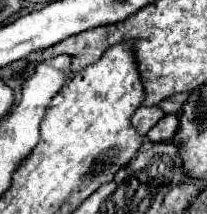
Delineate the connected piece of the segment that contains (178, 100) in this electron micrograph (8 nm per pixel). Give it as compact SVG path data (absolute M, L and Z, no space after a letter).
M181 93L181 95L173 95L169 99L165 99L163 103L159 103L159 107L165 111L165 113L173 113L173 115L181 115L181 107L187 103L187 99L191 97L191 93Z

